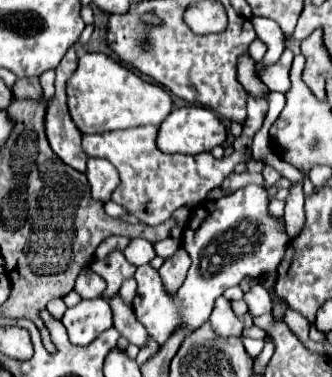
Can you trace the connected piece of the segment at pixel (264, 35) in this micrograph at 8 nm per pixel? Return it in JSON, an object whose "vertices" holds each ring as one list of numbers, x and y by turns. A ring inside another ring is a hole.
{"vertices":[[250,18,254,24,254,30,258,34,258,38,268,46,266,56,262,58,262,62,256,62,256,76,260,76,260,72,264,70,264,66,272,66,272,62,278,60,278,56,282,56,284,52,284,34,280,30,280,26,274,20,266,20,266,18]]}

